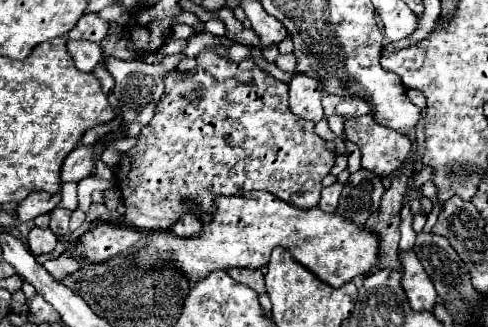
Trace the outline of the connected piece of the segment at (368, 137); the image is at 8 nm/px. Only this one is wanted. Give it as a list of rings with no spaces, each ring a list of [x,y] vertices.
[[[371,114],[349,118],[345,124],[345,136],[361,148],[361,166],[379,176],[387,176],[405,162],[411,152],[407,136],[377,124]]]

